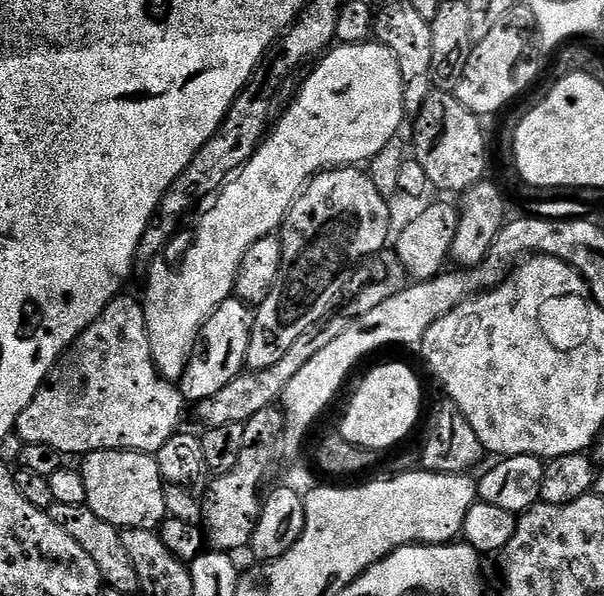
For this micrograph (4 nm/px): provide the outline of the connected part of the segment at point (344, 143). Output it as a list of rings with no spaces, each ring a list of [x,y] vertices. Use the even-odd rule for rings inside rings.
[[[377,42],[338,44],[331,47],[314,66],[310,77],[303,82],[294,105],[279,115],[266,139],[254,151],[254,157],[233,173],[213,197],[214,205],[203,214],[194,232],[194,245],[187,250],[182,265],[173,268],[163,258],[155,259],[149,265],[146,296],[141,297],[142,309],[148,326],[148,346],[152,346],[152,362],[166,380],[181,381],[206,320],[224,301],[234,296],[234,283],[240,264],[244,262],[252,242],[260,242],[260,238],[275,235],[281,229],[290,207],[298,201],[310,179],[327,168],[365,165],[399,135],[398,127],[407,110],[400,66],[392,50]]]

